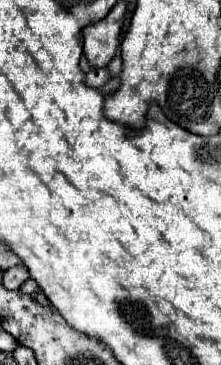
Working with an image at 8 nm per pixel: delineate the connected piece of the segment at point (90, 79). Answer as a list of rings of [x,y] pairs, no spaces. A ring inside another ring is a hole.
[[[90,70],[84,78],[86,86],[90,88],[102,88],[108,82],[108,72],[106,70]]]

